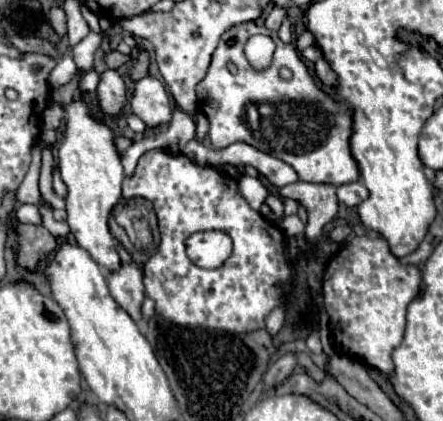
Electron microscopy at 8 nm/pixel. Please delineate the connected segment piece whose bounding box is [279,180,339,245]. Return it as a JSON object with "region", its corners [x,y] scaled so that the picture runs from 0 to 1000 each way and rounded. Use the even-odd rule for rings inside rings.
{"region":[[[661,432],[630,447],[639,470],[657,470],[675,480],[693,499],[688,570],[700,582],[716,580],[731,537],[761,513],[765,480],[756,461],[761,442],[752,437],[702,437],[702,432]]]}

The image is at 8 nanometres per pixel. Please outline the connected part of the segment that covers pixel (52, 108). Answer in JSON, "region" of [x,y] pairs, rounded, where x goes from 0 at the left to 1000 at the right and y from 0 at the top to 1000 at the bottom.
{"region":[[[120,242],[120,247],[111,247],[111,252],[102,257],[93,285],[97,285],[97,299],[102,299],[106,309],[129,309],[129,304],[133,304],[133,290],[142,285],[142,276],[147,276],[142,257]]]}

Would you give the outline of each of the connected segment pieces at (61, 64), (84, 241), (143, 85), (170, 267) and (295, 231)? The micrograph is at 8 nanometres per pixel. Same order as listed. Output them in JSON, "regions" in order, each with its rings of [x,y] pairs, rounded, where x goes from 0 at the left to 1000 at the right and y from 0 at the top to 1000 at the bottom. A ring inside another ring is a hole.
{"regions":[[[[142,133],[142,138],[133,138],[124,166],[115,171],[111,200],[124,214],[124,209],[160,195],[165,185],[169,185],[169,147],[165,147],[165,133]]],[[[169,238],[147,252],[151,266],[151,304],[147,328],[133,352],[133,404],[142,432],[156,447],[151,475],[151,532],[174,570],[174,580],[201,599],[201,608],[233,632],[242,646],[260,646],[273,632],[264,603],[264,575],[246,551],[242,523],[251,494],[273,470],[273,432],[278,432],[278,394],[255,342],[251,304],[233,290],[205,280],[187,238]]],[[[341,181],[318,185],[296,233],[296,266],[314,276],[341,304],[381,295],[386,290],[386,242],[381,242],[381,228],[368,200]]],[[[368,356],[327,361],[300,423],[278,432],[278,470],[318,466],[345,480],[363,580],[327,627],[327,694],[350,713],[359,751],[404,774],[467,774],[481,784],[598,779],[598,751],[630,727],[634,694],[621,679],[652,660],[643,580],[612,561],[603,523],[562,494],[535,451],[530,423],[508,409],[449,394],[413,366]],[[445,546],[499,546],[526,570],[526,603],[490,641],[440,632],[418,603],[418,570]]],[[[666,508],[657,513],[646,513],[639,525],[632,530],[632,542],[648,563],[666,563],[686,546],[686,530],[682,523]]]]}

